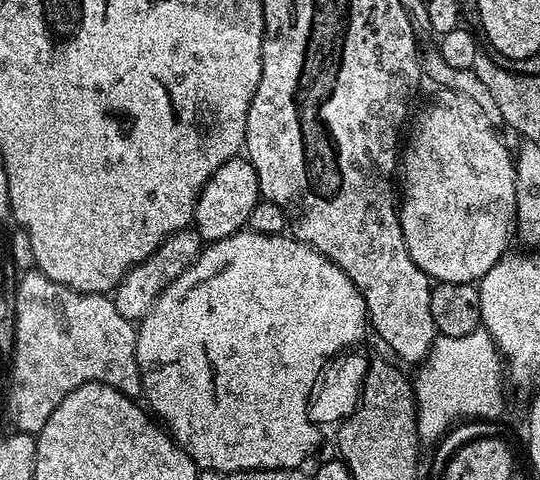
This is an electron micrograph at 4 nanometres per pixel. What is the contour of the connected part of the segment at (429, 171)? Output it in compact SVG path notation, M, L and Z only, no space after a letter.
M440 88L436 93L439 94L432 99L431 106L420 115L419 122L416 123L415 130L411 133L411 138L408 141L406 138L405 148L401 153L403 185L401 181L401 204L398 206L399 222L401 223L401 231L405 239L405 247L413 259L413 263L417 263L417 267L421 267L421 271L425 271L425 275L430 277L432 282L478 283L485 273L497 264L503 255L512 248L513 238L516 236L515 162L512 150L507 149L503 145L502 136L497 132L497 129L495 133L496 126L487 118L485 111L481 111L481 107L477 107L477 103L473 103L473 99L469 99L469 95L445 88Z

